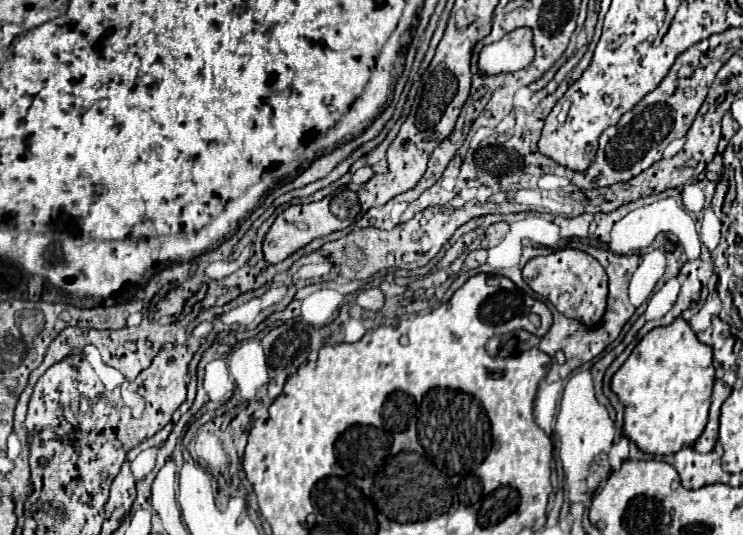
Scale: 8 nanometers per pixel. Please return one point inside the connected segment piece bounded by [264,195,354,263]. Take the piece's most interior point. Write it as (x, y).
(299, 224)

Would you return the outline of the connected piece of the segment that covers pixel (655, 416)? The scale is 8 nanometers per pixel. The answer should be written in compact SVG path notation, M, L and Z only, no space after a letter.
M676 319L672 325L652 329L612 377L612 391L624 405L624 435L632 439L644 453L652 455L670 455L682 447L692 447L708 423L710 395L716 380L712 361L712 347L700 343L684 319Z

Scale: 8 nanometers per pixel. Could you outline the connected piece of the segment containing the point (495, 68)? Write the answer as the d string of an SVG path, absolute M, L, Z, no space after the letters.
M516 29L508 33L498 43L486 45L480 51L478 67L482 73L496 75L496 73L510 73L524 69L534 57L532 47L532 31L530 29Z

